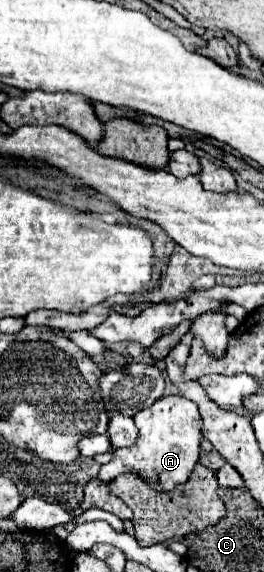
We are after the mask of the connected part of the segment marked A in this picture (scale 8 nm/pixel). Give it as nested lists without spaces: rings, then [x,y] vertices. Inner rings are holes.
[[[164,396],[150,408],[140,410],[134,416],[134,422],[140,430],[138,440],[130,448],[116,448],[112,452],[112,460],[108,464],[102,464],[98,478],[110,482],[118,474],[136,472],[156,490],[172,490],[174,486],[186,482],[200,454],[202,418],[198,406],[182,396]]]

